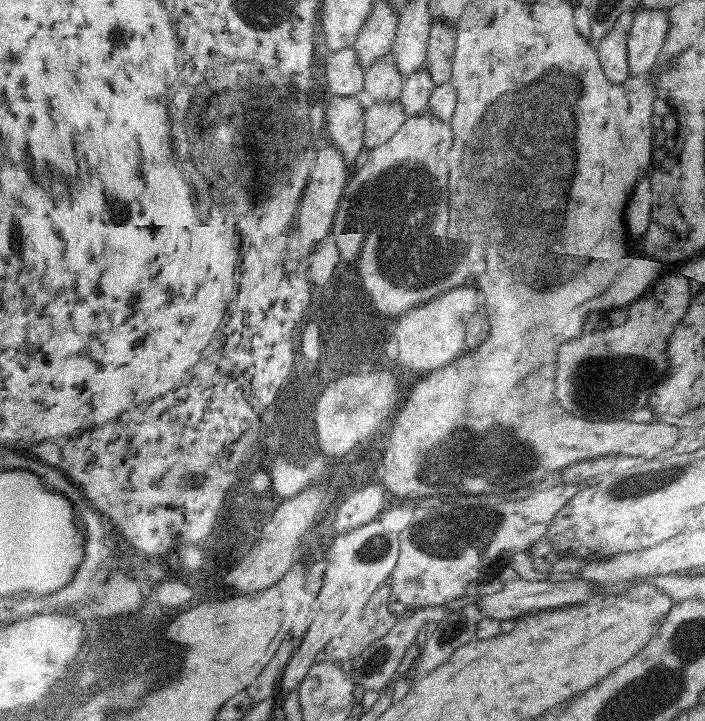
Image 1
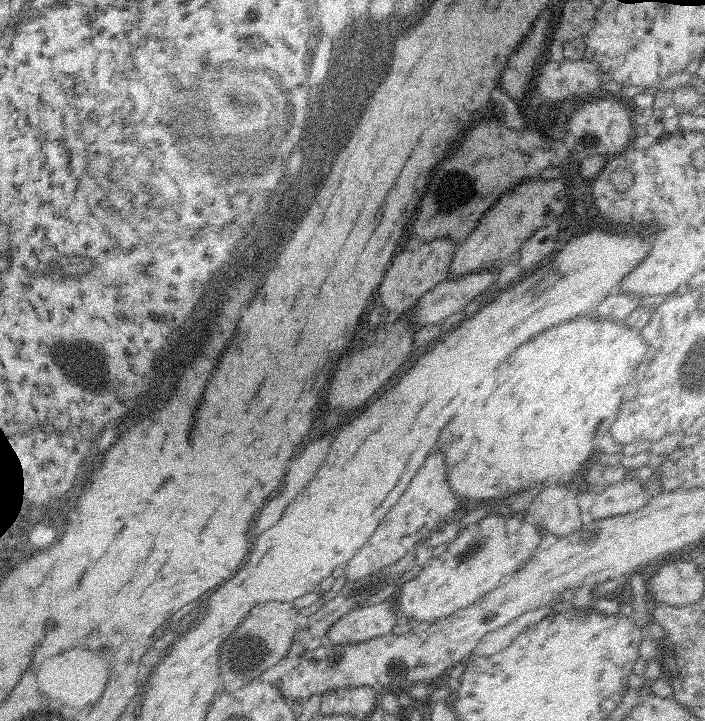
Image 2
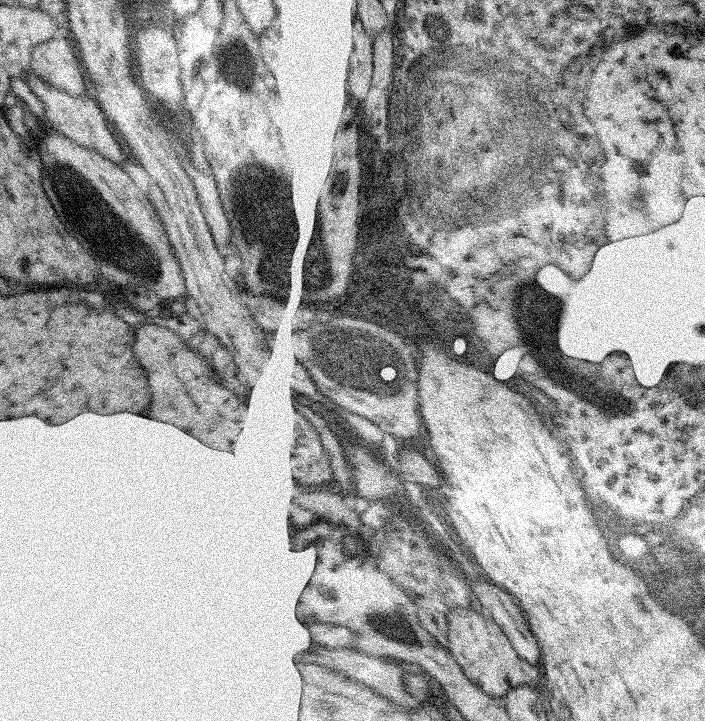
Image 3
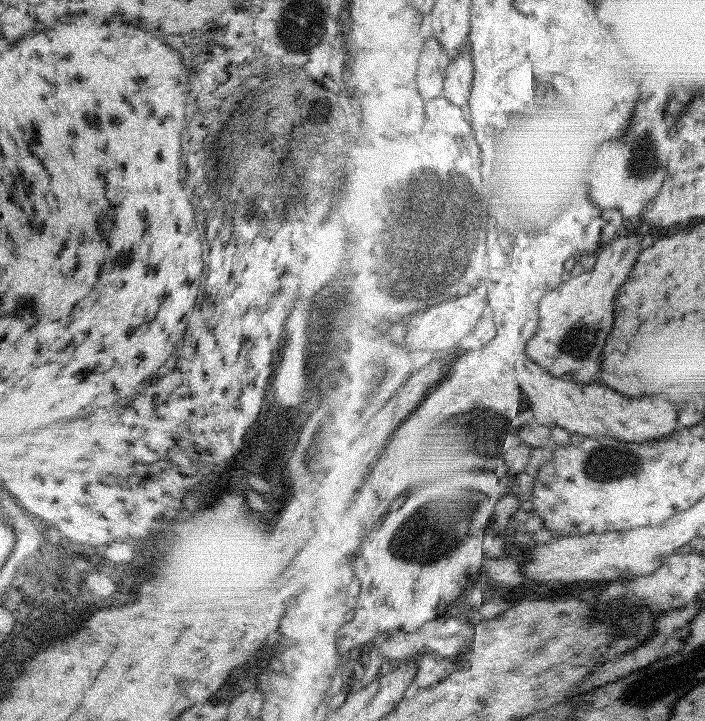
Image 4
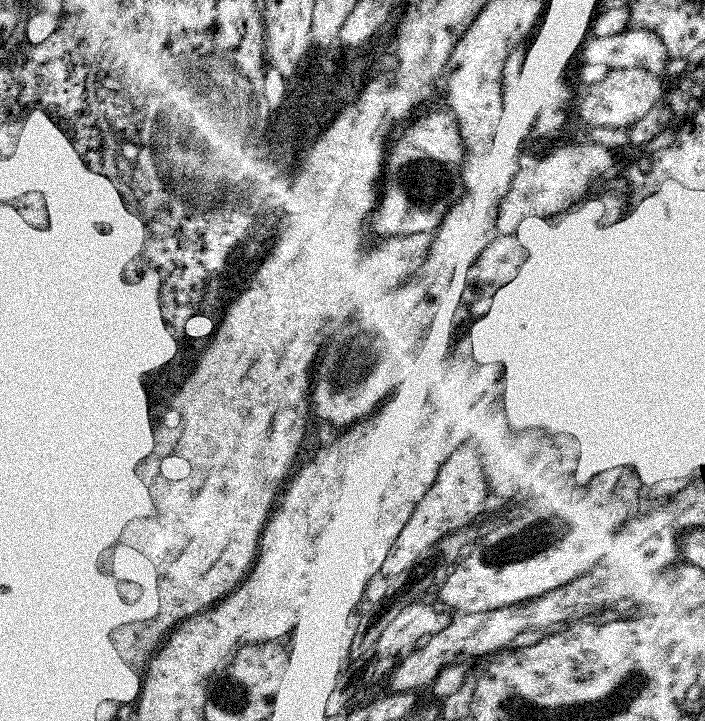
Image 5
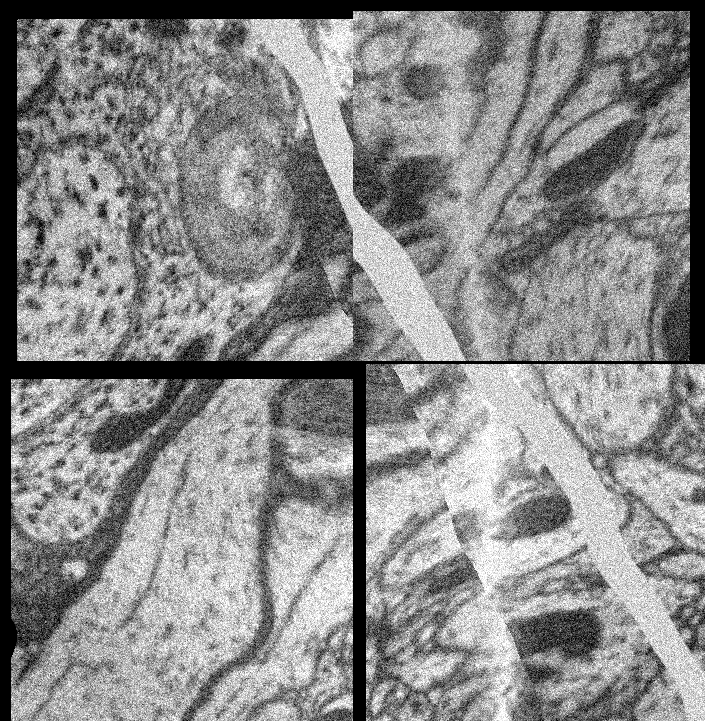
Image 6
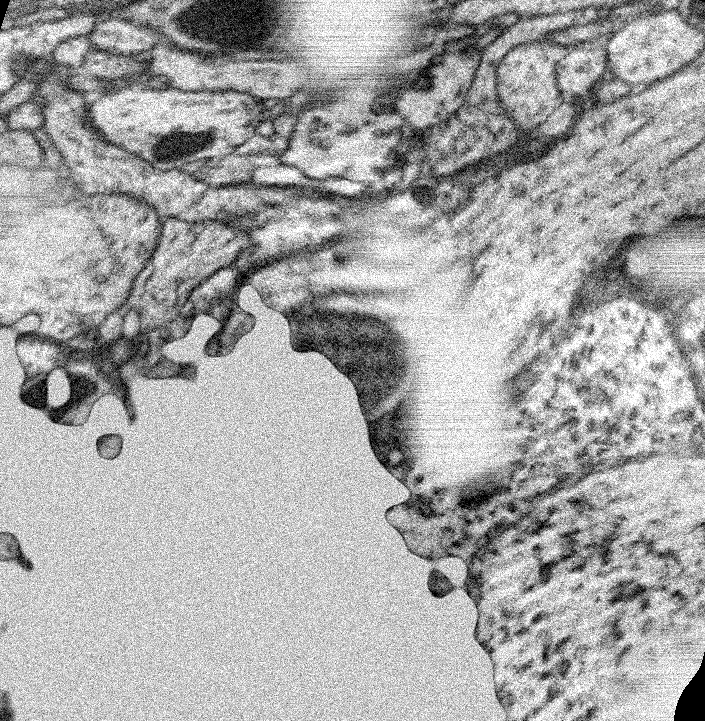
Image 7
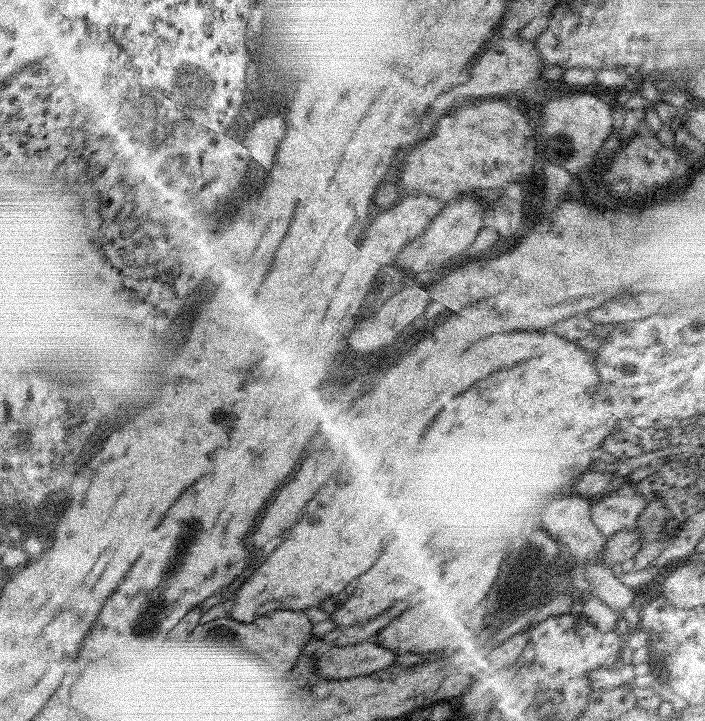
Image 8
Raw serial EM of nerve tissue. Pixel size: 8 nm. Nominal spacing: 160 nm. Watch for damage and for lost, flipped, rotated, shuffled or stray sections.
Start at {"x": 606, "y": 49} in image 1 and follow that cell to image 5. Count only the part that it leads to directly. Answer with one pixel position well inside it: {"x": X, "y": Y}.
{"x": 622, "y": 99}

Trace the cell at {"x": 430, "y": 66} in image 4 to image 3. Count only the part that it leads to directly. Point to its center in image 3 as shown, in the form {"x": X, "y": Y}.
{"x": 257, "y": 8}

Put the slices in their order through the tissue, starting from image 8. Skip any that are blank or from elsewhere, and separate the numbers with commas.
8, 2, 5, 6, 3, 7, 4, 1

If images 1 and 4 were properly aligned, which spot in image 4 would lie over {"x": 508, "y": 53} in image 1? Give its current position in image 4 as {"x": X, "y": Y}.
{"x": 522, "y": 61}

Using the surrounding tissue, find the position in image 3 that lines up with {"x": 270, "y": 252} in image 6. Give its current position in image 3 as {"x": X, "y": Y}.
{"x": 440, "y": 201}

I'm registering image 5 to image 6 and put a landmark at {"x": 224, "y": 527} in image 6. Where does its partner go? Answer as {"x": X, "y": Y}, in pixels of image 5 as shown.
{"x": 249, "y": 492}

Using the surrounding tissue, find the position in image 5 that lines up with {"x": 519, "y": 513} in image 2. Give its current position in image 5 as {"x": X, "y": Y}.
{"x": 542, "y": 525}

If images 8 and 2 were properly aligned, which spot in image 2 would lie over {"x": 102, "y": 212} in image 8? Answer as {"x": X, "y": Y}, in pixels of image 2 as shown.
{"x": 66, "y": 203}

